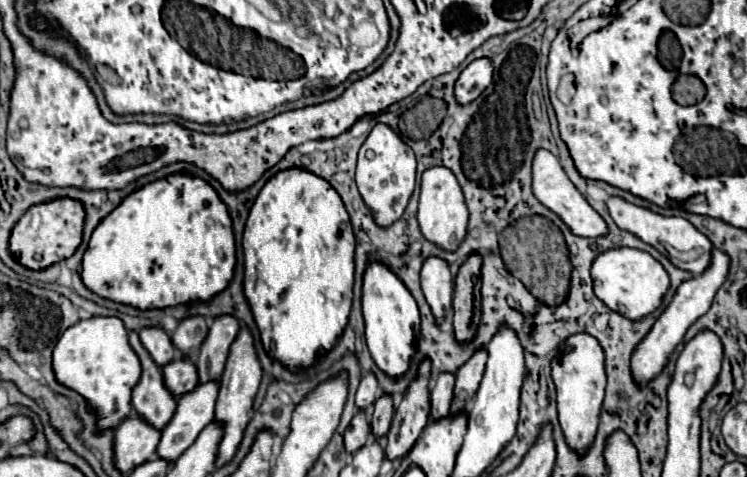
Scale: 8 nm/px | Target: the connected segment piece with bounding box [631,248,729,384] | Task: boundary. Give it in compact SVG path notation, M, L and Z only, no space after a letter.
M713 248L713 258L711 258L711 266L701 274L701 276L695 276L687 282L683 282L679 288L677 288L677 294L673 298L673 302L669 304L669 308L659 316L659 320L655 322L653 330L643 338L643 342L635 348L633 352L633 360L631 360L631 368L633 368L633 376L639 384L645 384L647 380L651 380L653 376L657 376L663 366L667 364L667 358L669 354L675 350L675 346L683 340L687 328L699 318L703 316L711 302L713 302L713 296L715 292L721 288L721 284L725 282L727 278L727 272L729 272L729 256L721 250L715 250Z

